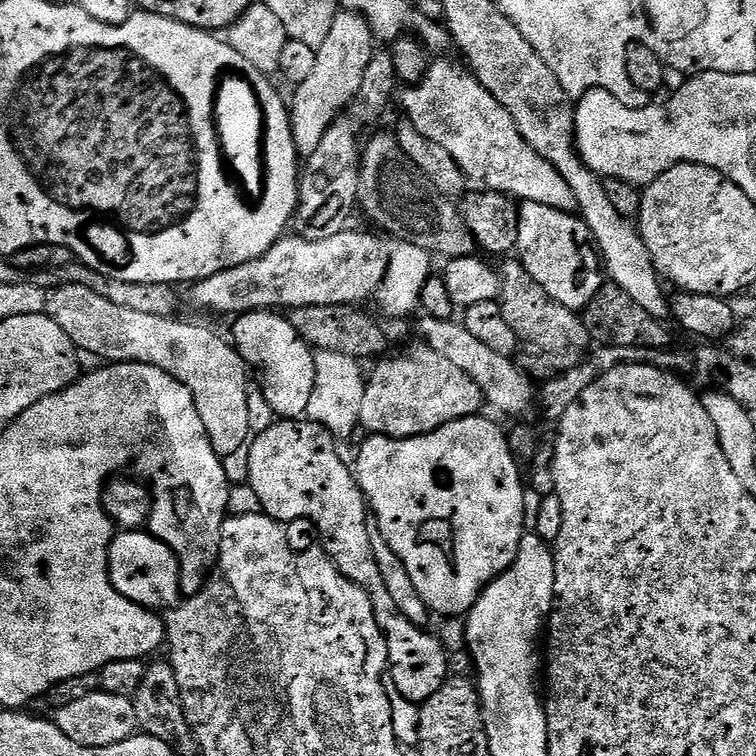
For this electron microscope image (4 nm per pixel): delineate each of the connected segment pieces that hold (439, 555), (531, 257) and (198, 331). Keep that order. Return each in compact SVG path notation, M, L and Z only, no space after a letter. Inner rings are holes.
M467 416L409 440L369 435L354 463L356 482L382 530L382 538L402 558L406 574L410 574L418 594L422 594L422 602L435 615L437 612L440 616L467 617L484 588L516 560L518 546L526 535L521 465L508 448L505 429L486 416Z
M526 200L518 209L520 217L516 252L520 263L530 278L534 278L534 282L538 282L538 286L542 286L542 290L554 298L554 302L577 314L583 313L590 298L598 294L602 283L602 261L592 242L590 230L579 215L542 206L542 202Z
M68 285L65 288L59 288L53 291L50 296L50 315L52 319L58 322L58 326L62 326L62 330L66 330L66 334L71 338L72 343L77 349L90 350L101 356L104 362L119 362L122 364L149 364L150 366L158 366L158 370L166 370L166 374L170 374L174 378L178 378L178 382L182 382L186 386L186 390L190 390L190 394L194 394L194 406L198 406L198 414L202 414L202 426L206 426L206 434L210 438L210 446L214 446L214 450L222 458L234 454L234 450L242 450L249 443L250 437L253 435L250 430L250 410L246 406L248 401L248 390L250 387L250 372L246 367L244 359L237 354L235 348L227 339L224 340L220 336L215 336L208 328L203 328L200 324L183 324L180 318L154 318L154 314L137 314L134 310L126 310L121 306L114 306L113 303L100 298L91 290L86 290L84 286Z

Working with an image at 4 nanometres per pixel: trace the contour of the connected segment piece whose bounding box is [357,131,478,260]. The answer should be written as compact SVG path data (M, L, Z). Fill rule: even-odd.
M391 131L380 132L363 145L357 198L359 211L368 215L370 223L389 232L393 241L413 244L433 254L441 252L448 260L471 256L477 251L478 245L468 232L459 207L430 186L422 170L406 158Z

